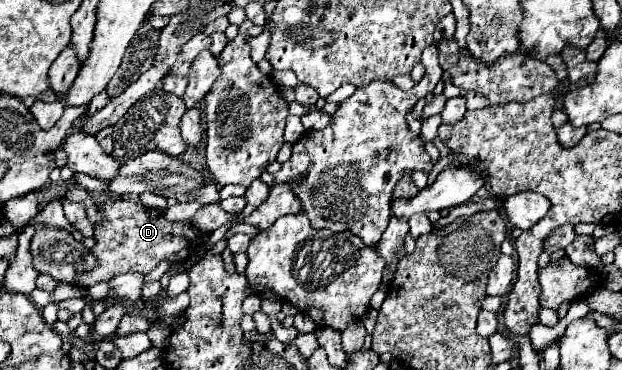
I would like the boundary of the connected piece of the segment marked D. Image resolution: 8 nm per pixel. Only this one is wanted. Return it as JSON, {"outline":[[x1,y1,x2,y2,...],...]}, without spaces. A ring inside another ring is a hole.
{"outline":[[110,198,106,202,100,204,100,208,104,208,104,224,100,224,100,228,94,228,94,240,96,246,92,248,92,254,98,258,98,266,92,272,84,272,80,274,78,284,84,288,90,288,96,282,102,280,110,280,118,274,126,274,126,272,142,272,148,274,158,262,168,260,168,262,184,262,188,260,188,256,196,250,202,232,206,230,216,230,222,224,234,220,232,214,224,212,220,208,220,204,204,204,194,220,190,222,168,222,158,210,150,210,144,208,142,204,134,204,130,200,122,200,122,198]]}

